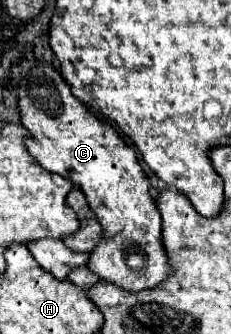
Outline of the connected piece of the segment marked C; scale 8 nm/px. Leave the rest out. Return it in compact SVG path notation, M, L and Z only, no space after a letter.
M40 63L36 69L32 69L30 77L22 81L18 103L20 103L22 125L32 135L26 141L32 157L44 169L48 169L56 175L62 175L62 177L70 179L76 187L80 187L104 229L102 243L98 243L98 247L92 251L88 269L94 275L98 275L98 279L118 285L120 289L130 291L130 293L138 293L142 289L152 289L154 285L160 285L162 281L166 281L172 273L172 267L168 261L166 247L162 243L162 219L160 219L156 201L150 195L150 179L146 177L144 169L140 167L134 149L124 143L124 139L114 131L112 125L96 119L88 111L88 107L72 95L68 83L62 79L62 75L52 65Z

